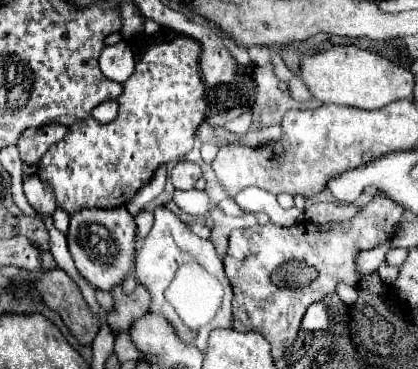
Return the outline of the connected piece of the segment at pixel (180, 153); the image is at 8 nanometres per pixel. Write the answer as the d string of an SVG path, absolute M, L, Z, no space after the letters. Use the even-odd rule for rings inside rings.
M187 36L175 38L169 44L151 46L137 62L133 76L123 84L125 90L117 100L119 116L105 126L101 126L95 118L69 126L69 134L65 136L65 140L53 144L45 152L43 160L39 162L39 176L47 180L55 190L59 208L73 214L83 208L115 208L127 204L137 194L137 190L151 180L153 172L161 164L167 164L169 160L181 160L193 148L195 130L205 120L205 110L207 110L205 86L203 80L199 78L199 54L201 54L199 44ZM159 68L163 70L161 80L159 80ZM87 144L93 144L91 152L87 152Z

